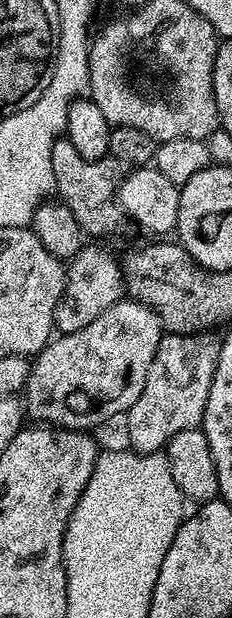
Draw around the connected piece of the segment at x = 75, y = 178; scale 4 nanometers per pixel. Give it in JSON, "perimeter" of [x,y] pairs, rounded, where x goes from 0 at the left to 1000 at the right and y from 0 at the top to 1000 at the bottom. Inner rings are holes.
{"perimeter":[[[254,225],[224,238],[224,280],[246,324],[302,337],[345,367],[384,382],[392,377],[392,385],[457,387],[440,383],[539,374],[552,353],[504,322],[509,303],[534,285],[534,269],[517,257],[461,251],[422,261],[371,261],[302,228]]]}

